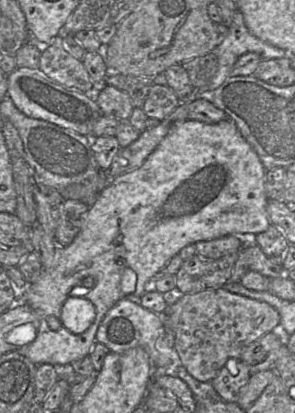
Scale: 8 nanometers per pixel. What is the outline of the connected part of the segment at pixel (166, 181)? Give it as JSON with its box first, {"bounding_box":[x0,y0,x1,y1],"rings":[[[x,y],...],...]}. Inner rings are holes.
{"bounding_box":[16,118,271,365],"rings":[[[226,118],[215,124],[186,119],[174,126],[139,168],[110,179],[85,214],[81,229],[72,243],[63,248],[57,245],[52,267],[43,269],[36,282],[18,291],[17,303],[29,305],[38,314],[40,324],[36,338],[16,352],[36,365],[70,365],[90,354],[99,325],[106,313],[123,297],[120,279],[125,269],[130,268],[137,275],[135,291],[125,298],[136,300],[151,287],[166,263],[184,247],[227,235],[254,238],[266,231],[271,222],[267,213],[265,177],[266,169],[258,154],[231,119]],[[88,276],[95,278],[95,286],[85,298],[94,305],[96,316],[85,332],[74,334],[62,325],[61,310],[72,288]]]}

